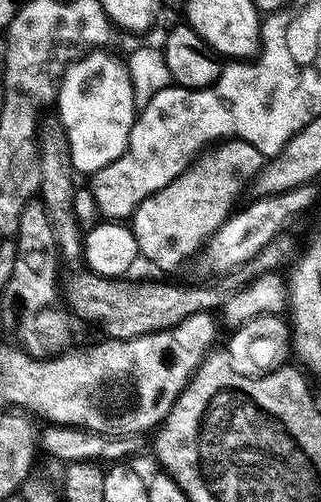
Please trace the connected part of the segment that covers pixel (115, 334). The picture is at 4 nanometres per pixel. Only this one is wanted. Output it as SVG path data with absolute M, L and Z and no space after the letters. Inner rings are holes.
M291 231L279 232L273 240L266 242L254 258L250 258L248 264L236 268L210 286L204 285L198 288L182 288L178 284L135 284L131 278L112 279L102 277L89 270L76 272L69 278L68 284L63 285L62 296L66 301L66 307L73 317L81 316L92 324L97 324L104 331L103 335L109 340L129 340L145 336L158 330L166 330L178 326L190 314L199 312L212 312L223 309L225 300L233 292L244 288L254 278L258 278L267 272L280 272L285 266L293 263L298 252L298 244L292 238Z

